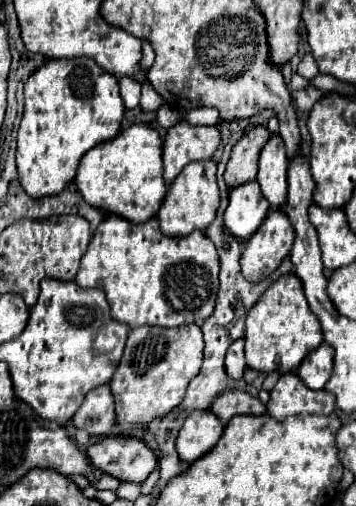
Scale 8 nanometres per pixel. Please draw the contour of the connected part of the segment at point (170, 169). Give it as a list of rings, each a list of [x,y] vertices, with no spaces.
[[[180,113],[180,121],[168,129],[164,139],[164,181],[170,185],[184,165],[190,161],[204,161],[214,155],[222,141],[216,125],[196,127],[186,121],[186,113]]]

